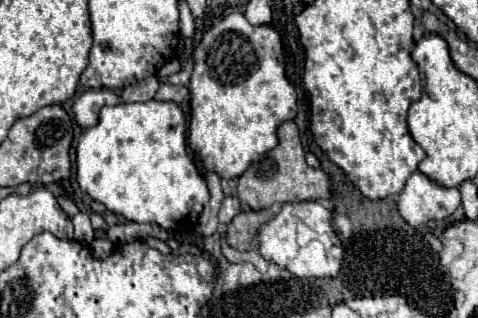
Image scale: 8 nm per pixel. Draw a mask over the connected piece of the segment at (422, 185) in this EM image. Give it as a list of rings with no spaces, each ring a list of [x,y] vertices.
[[[412,173],[398,197],[398,211],[402,219],[418,227],[430,219],[446,219],[460,205],[458,189],[444,189],[422,173]]]

